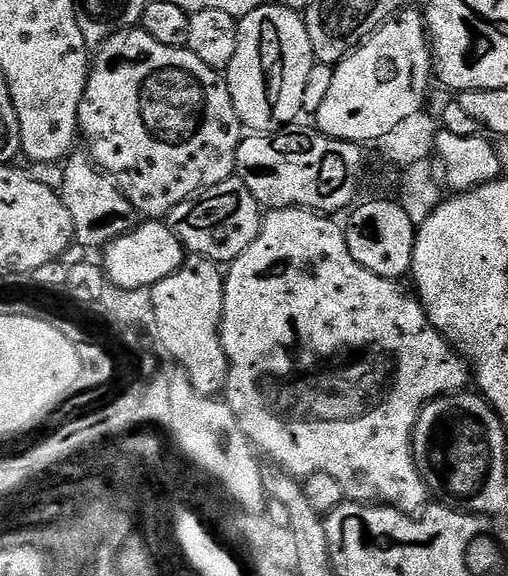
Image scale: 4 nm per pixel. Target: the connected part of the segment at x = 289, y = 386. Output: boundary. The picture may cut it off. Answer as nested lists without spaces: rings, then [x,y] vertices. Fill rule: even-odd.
[[[277,208],[264,215],[263,225],[253,246],[232,260],[226,269],[223,281],[223,317],[219,333],[228,362],[225,402],[229,410],[233,410],[241,430],[264,457],[267,455],[271,459],[272,465],[296,478],[324,472],[329,474],[329,478],[337,478],[337,482],[341,482],[343,495],[348,501],[386,504],[401,512],[415,514],[428,503],[426,500],[429,497],[429,489],[419,474],[419,468],[415,465],[415,453],[411,450],[411,435],[415,423],[419,421],[419,410],[439,396],[464,391],[469,384],[469,365],[431,325],[427,312],[418,299],[414,295],[406,296],[399,287],[396,281],[386,280],[365,270],[365,266],[361,266],[361,262],[349,254],[344,225],[338,224],[335,218],[321,212],[312,212],[310,208]]]

